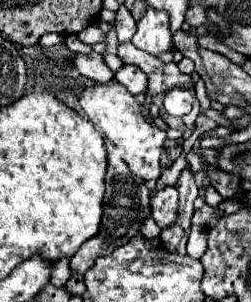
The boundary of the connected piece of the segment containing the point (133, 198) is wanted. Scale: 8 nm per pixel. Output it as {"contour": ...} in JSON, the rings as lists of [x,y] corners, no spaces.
{"contour":[[[108,155],[108,169],[106,169],[106,193],[102,201],[102,225],[96,237],[90,237],[70,259],[70,269],[78,273],[86,273],[98,257],[110,255],[116,247],[124,245],[132,237],[140,233],[140,225],[150,217],[150,189],[146,187],[144,179],[134,177],[130,167],[116,155]]]}

